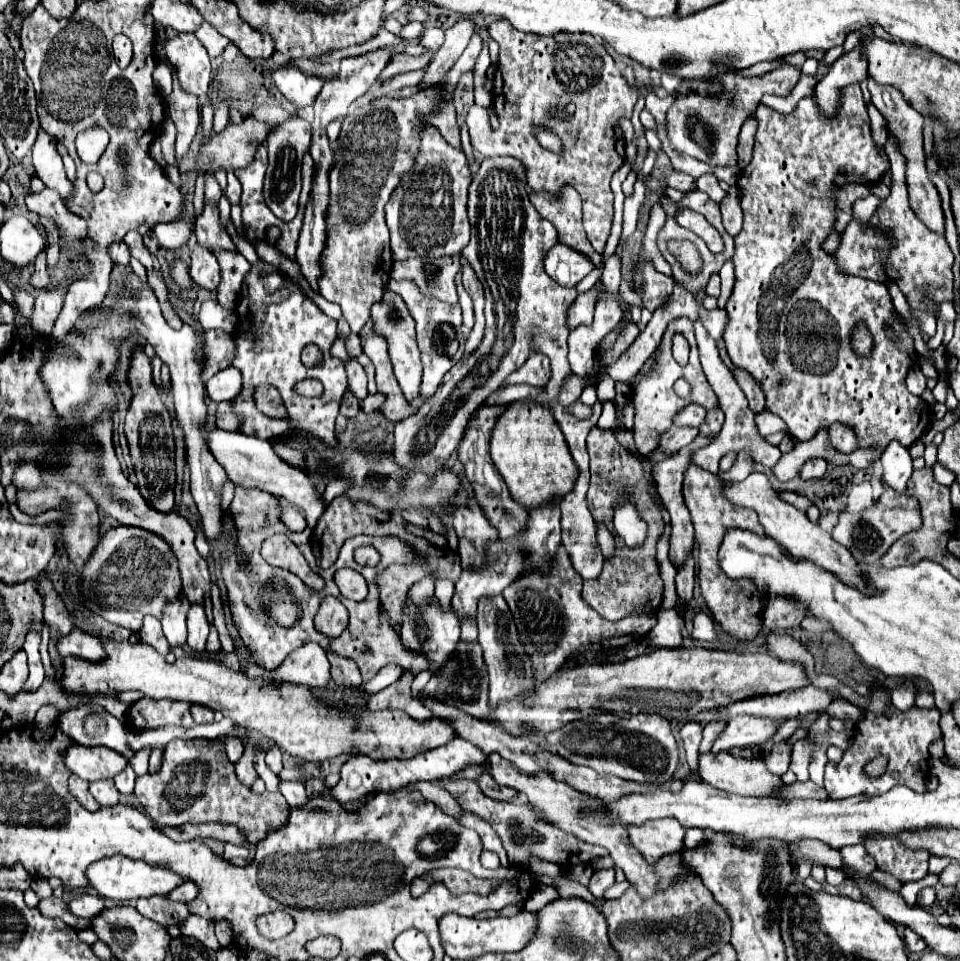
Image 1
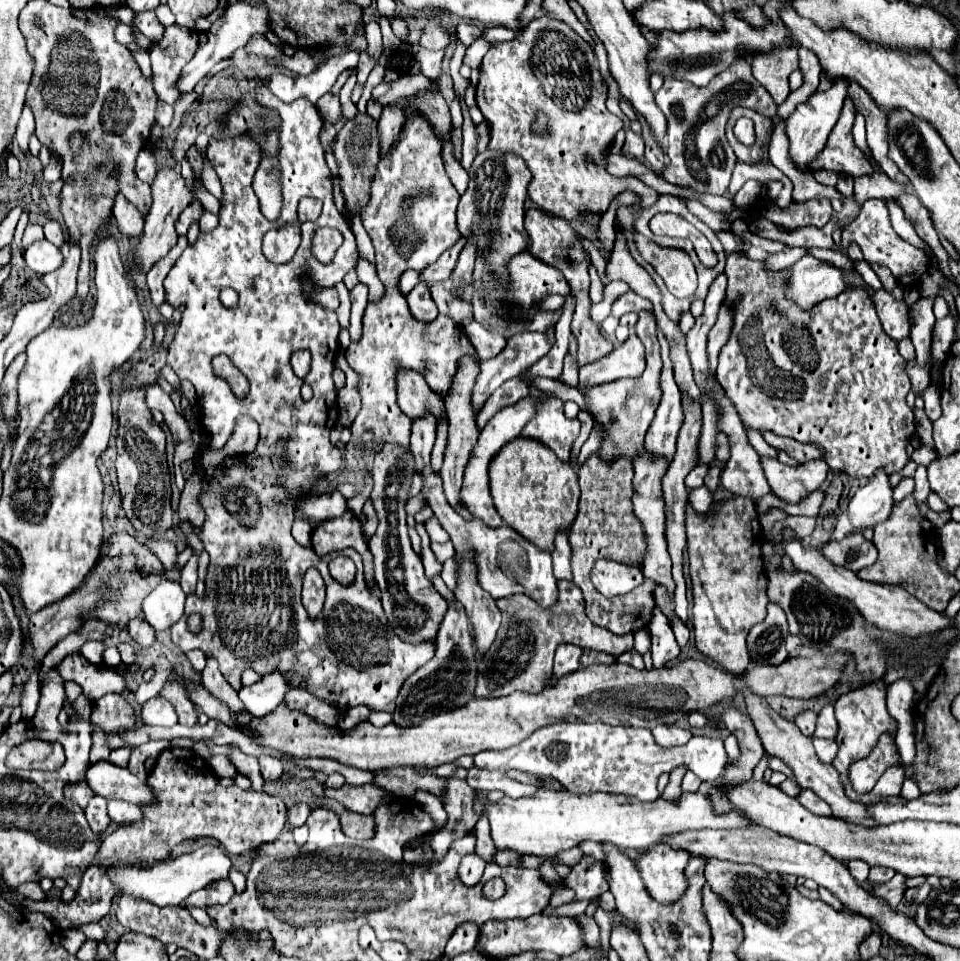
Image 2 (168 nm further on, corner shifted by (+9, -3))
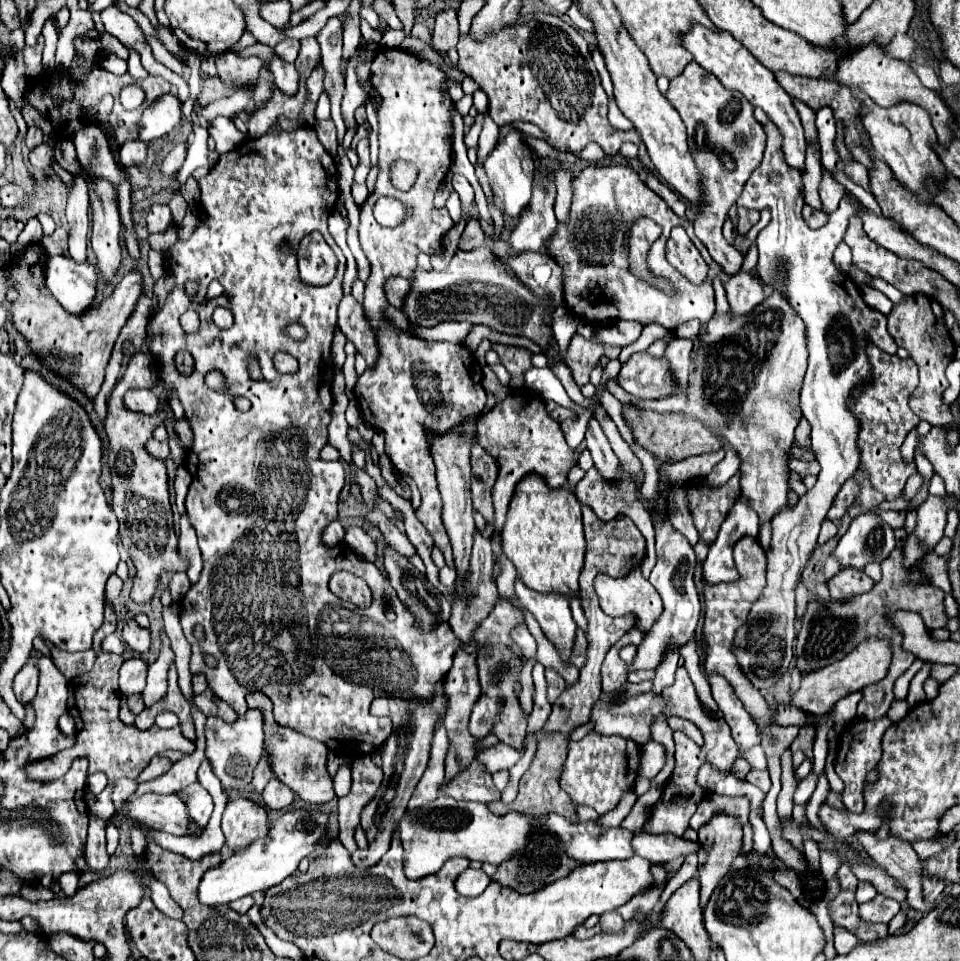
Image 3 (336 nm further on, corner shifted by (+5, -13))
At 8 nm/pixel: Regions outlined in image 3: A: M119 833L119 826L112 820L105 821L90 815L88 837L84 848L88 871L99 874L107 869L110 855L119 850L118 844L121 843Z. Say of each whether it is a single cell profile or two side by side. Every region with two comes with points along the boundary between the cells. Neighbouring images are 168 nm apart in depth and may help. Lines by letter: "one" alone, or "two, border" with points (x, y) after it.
A: two, border (108, 821), (105, 829), (105, 847), (109, 855)

